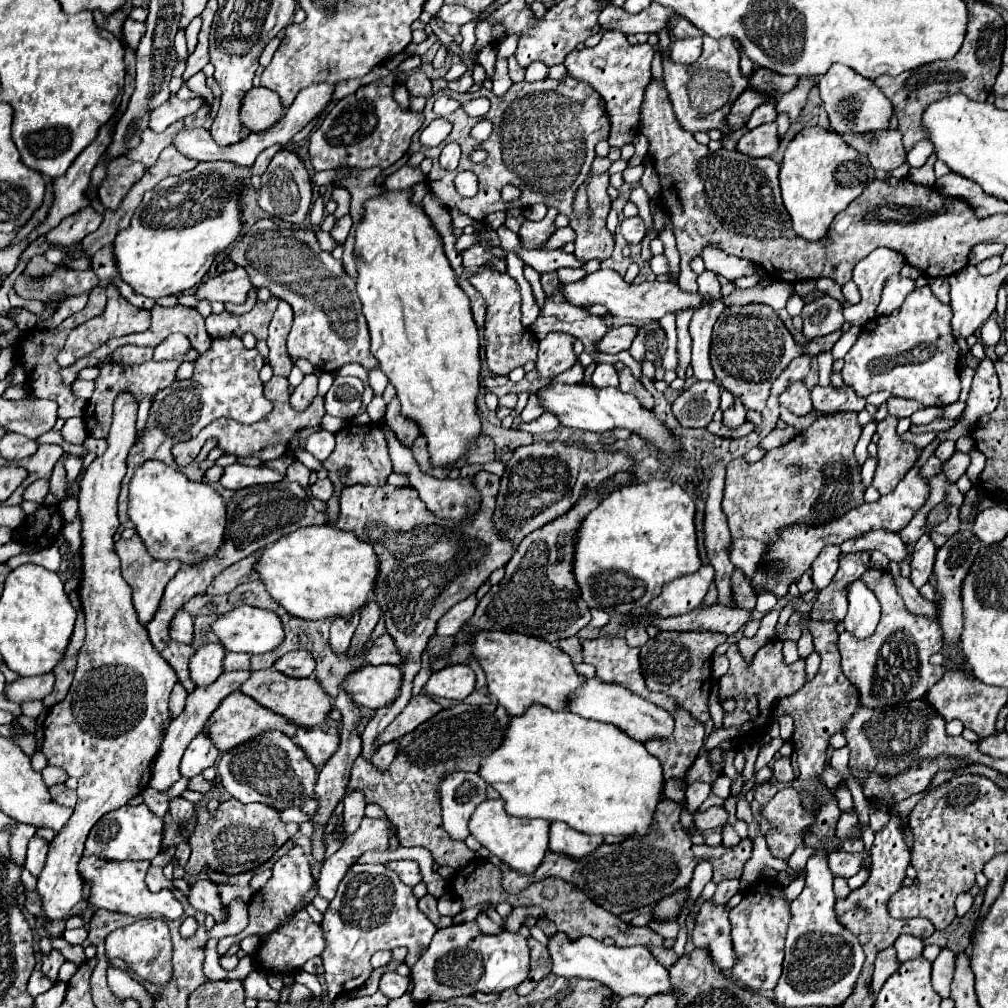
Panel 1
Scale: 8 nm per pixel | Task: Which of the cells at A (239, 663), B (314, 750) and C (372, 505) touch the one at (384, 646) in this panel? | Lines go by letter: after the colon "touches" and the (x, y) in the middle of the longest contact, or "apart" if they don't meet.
A: apart
B: apart
C: touches (395, 647)

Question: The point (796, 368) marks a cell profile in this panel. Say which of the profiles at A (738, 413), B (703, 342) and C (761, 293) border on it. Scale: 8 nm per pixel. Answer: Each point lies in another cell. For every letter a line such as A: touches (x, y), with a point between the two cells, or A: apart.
A: apart
B: apart
C: apart

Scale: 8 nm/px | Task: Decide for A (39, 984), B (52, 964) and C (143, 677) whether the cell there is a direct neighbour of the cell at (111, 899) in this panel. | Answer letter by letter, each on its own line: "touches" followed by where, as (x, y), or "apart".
A: apart
B: apart
C: touches (78, 869)

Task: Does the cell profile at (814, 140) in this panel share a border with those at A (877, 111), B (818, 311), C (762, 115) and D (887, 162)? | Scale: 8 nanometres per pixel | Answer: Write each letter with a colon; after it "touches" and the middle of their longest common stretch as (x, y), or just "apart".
A: touches (834, 132)
B: apart
C: apart
D: touches (859, 151)

